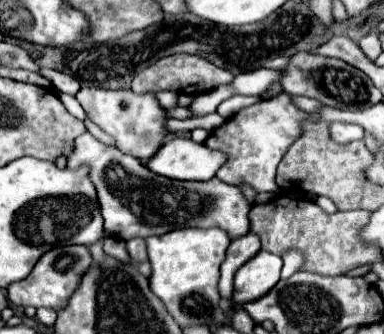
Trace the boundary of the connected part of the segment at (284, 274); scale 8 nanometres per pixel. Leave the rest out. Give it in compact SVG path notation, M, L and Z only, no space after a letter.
M292 249L292 251L284 253L284 255L282 255L282 259L284 259L284 267L282 267L281 270L281 279L287 279L292 275L292 273L296 273L296 271L302 267L302 263L304 263L302 255L300 255L296 249Z

